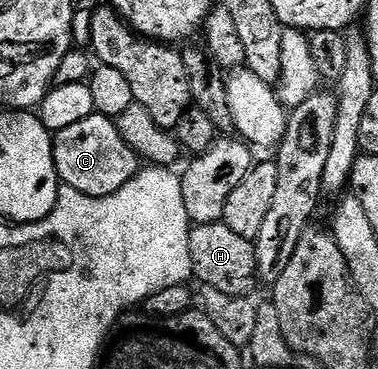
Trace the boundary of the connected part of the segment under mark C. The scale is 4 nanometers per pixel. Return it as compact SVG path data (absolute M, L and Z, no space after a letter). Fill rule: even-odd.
M96 113L53 135L53 160L57 178L64 186L96 199L123 189L143 167L135 149L123 141L116 122L108 115Z

